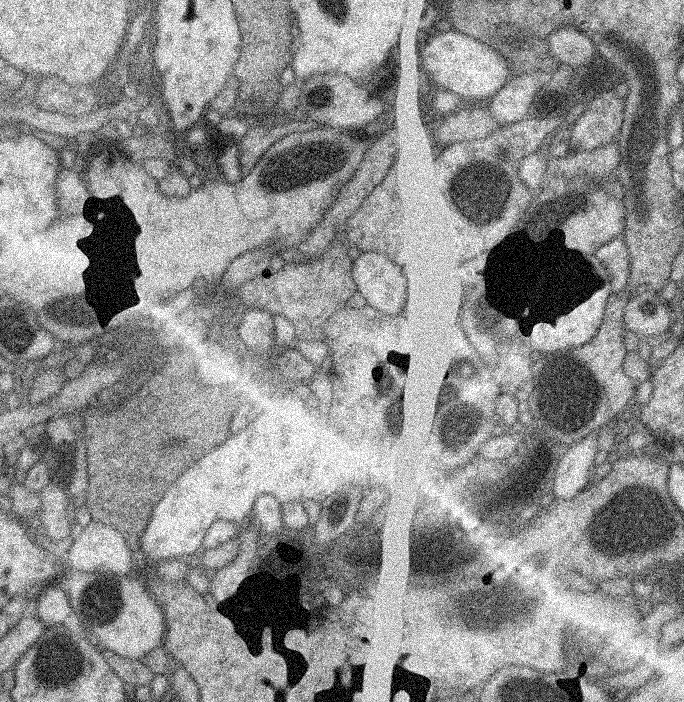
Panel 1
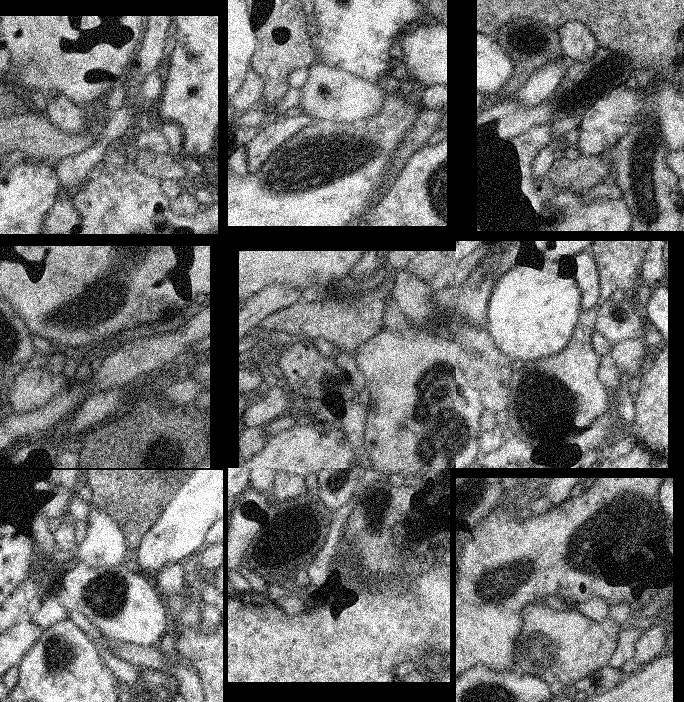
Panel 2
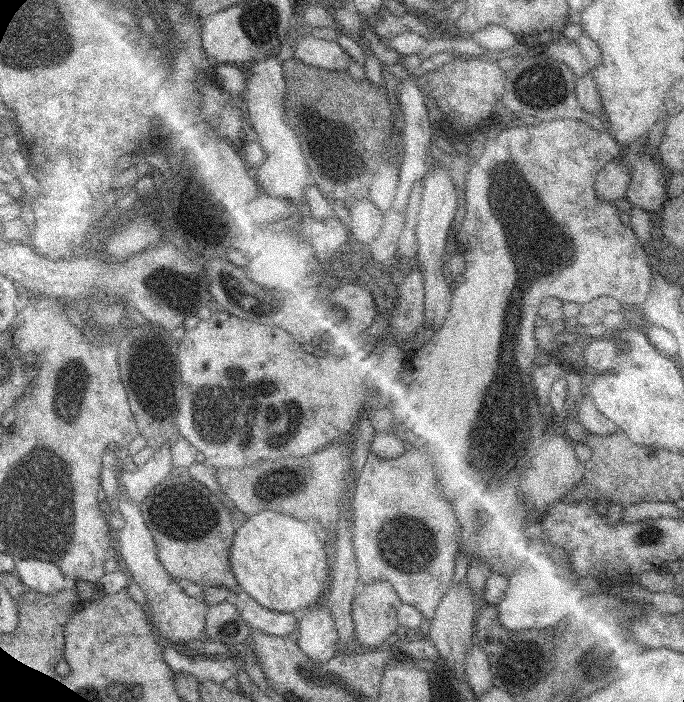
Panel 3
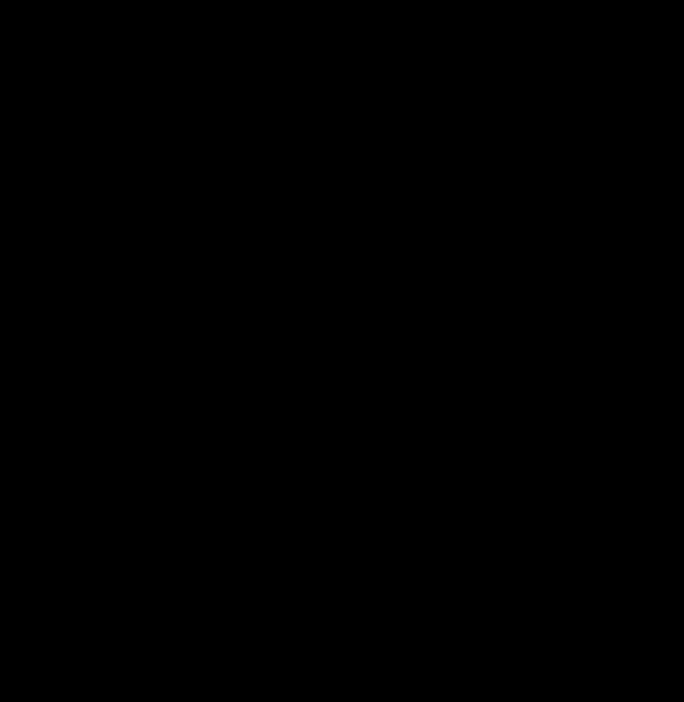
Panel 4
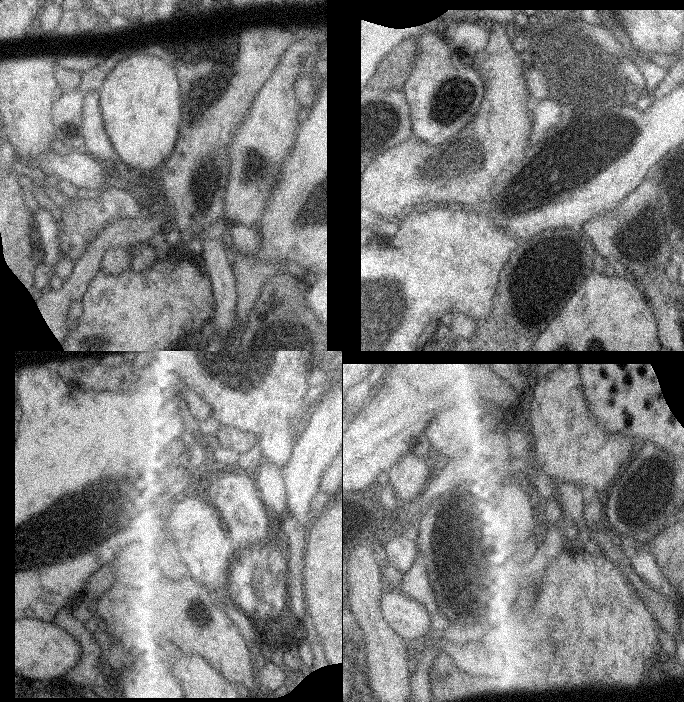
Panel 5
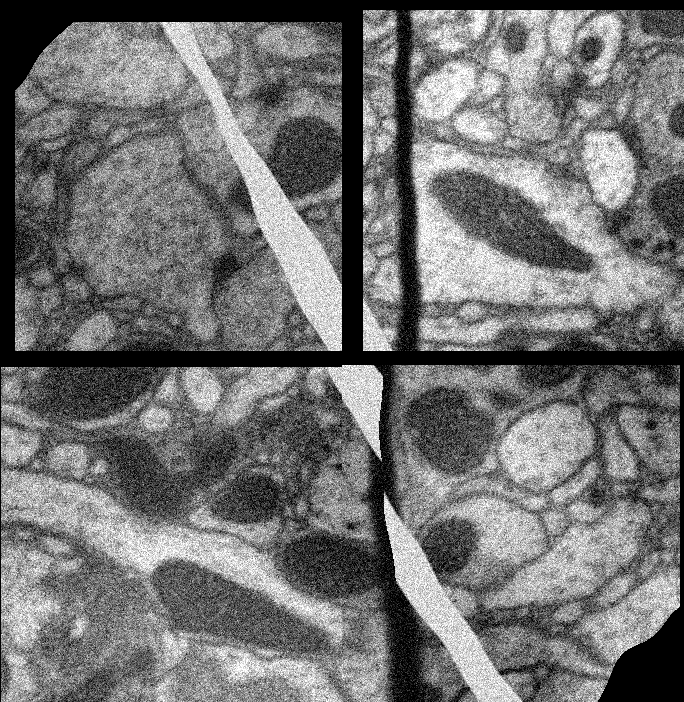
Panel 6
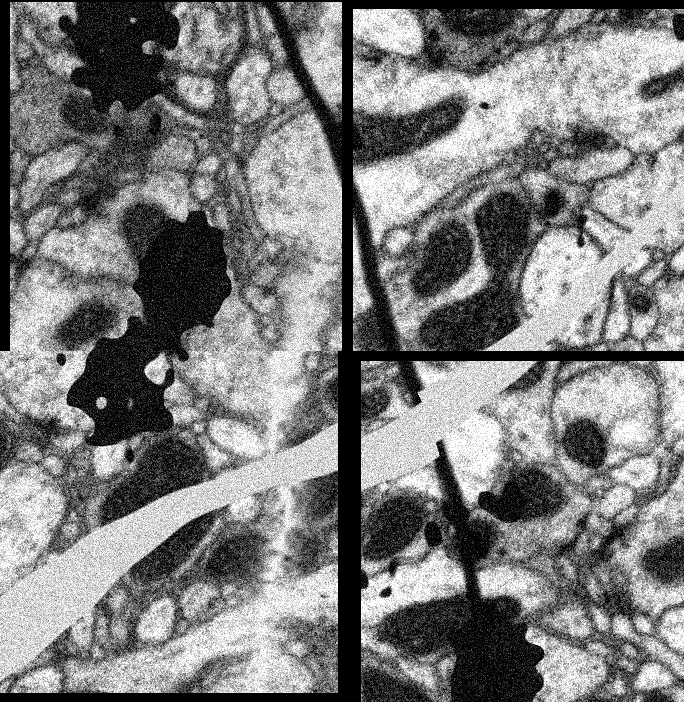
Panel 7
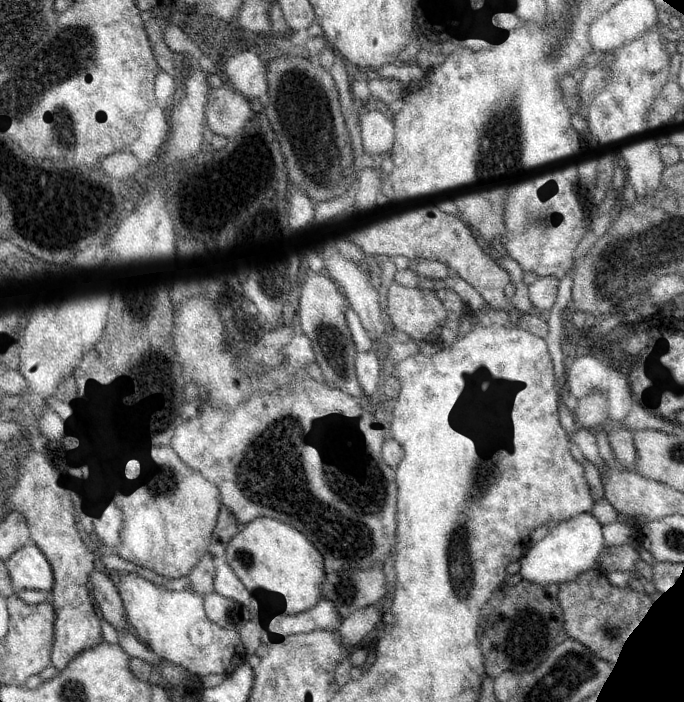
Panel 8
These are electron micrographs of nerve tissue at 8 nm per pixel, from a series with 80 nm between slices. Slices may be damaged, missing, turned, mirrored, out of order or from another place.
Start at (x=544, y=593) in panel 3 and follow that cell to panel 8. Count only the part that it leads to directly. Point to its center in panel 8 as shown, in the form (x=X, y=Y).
(x=575, y=545)

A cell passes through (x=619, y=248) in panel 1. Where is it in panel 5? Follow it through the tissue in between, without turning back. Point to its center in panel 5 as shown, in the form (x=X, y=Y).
(x=96, y=142)

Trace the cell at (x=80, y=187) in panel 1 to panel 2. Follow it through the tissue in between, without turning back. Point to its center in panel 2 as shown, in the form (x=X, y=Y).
(x=64, y=220)

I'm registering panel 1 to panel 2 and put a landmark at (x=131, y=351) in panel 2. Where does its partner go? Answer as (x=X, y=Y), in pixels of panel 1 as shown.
(x=149, y=343)

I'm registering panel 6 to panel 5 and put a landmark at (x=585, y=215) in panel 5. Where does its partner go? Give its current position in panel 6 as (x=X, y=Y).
(x=262, y=564)

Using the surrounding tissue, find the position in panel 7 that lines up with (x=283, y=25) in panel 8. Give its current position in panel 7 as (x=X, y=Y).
(x=101, y=618)

